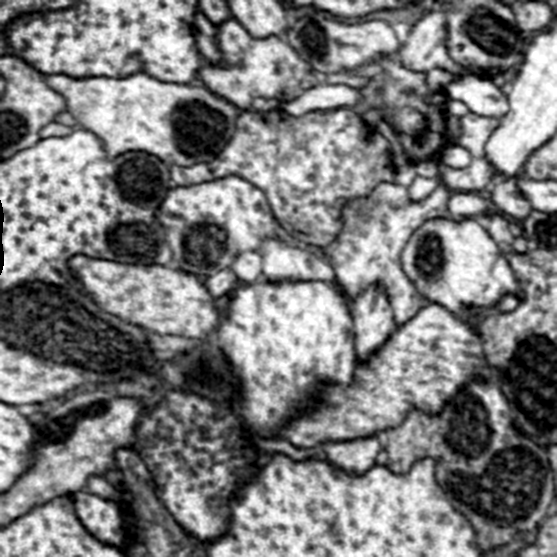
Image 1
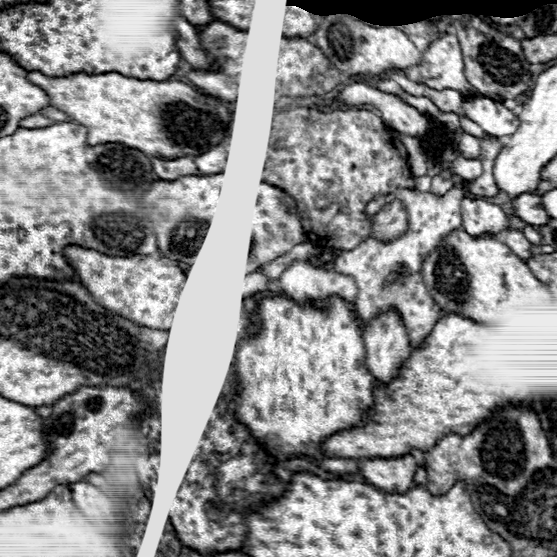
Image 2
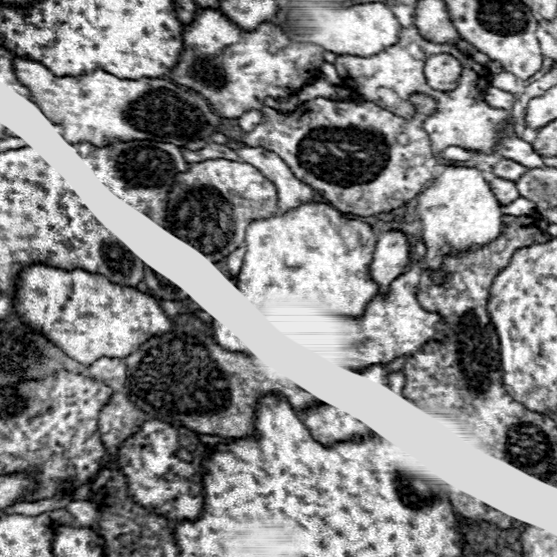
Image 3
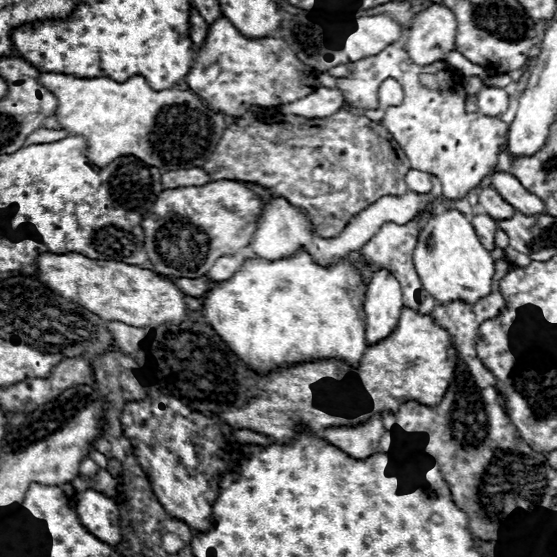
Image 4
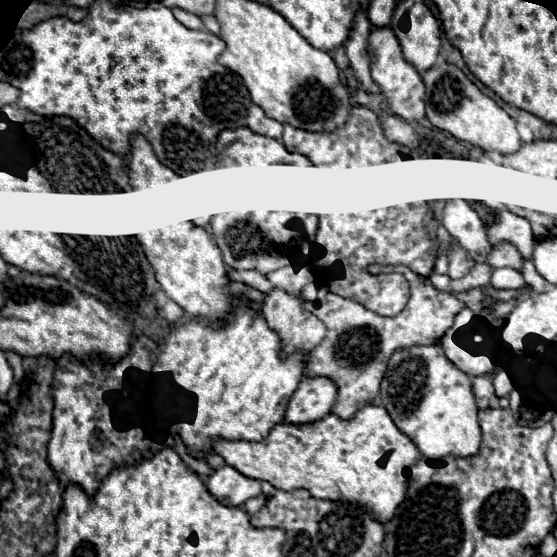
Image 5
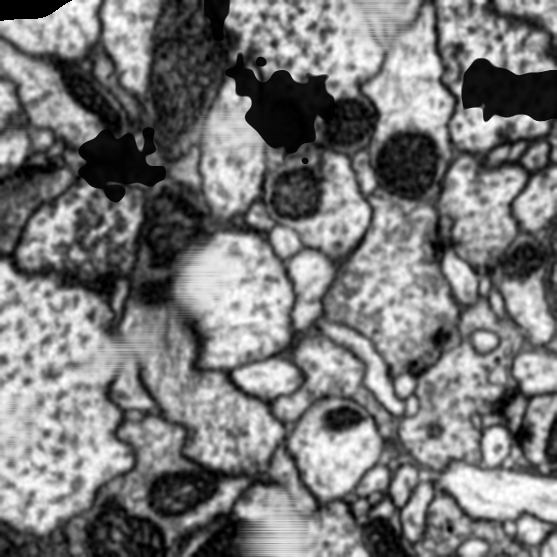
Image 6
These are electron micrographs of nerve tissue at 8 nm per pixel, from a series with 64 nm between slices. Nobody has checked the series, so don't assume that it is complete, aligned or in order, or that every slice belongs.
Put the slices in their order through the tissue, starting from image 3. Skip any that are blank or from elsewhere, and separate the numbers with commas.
3, 4, 6, 1, 2, 5

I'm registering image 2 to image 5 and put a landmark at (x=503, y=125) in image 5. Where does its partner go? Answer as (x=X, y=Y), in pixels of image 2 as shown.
(x=402, y=45)

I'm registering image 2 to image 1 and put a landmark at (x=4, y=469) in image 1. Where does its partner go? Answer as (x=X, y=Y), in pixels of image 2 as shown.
(x=6, y=460)

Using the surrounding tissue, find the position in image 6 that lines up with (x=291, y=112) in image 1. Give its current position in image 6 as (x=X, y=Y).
(x=444, y=257)

